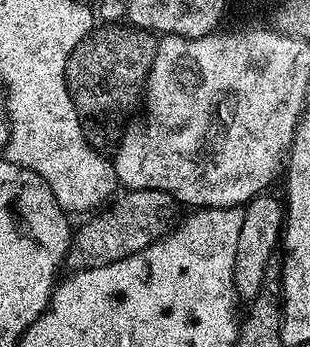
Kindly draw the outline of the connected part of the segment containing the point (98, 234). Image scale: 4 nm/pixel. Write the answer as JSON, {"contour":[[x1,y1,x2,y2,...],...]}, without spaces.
{"contour":[[162,190,119,193,107,207,89,215,85,219,89,220,73,231,72,245,68,248,67,267,72,270,97,268,146,250,156,240,173,231,177,223,176,208,178,209,177,200,169,192]]}

